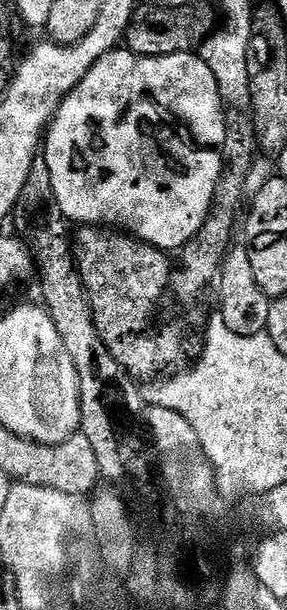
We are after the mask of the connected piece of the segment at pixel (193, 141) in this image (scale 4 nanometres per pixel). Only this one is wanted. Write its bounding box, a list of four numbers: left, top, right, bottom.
[45,48,226,252]

